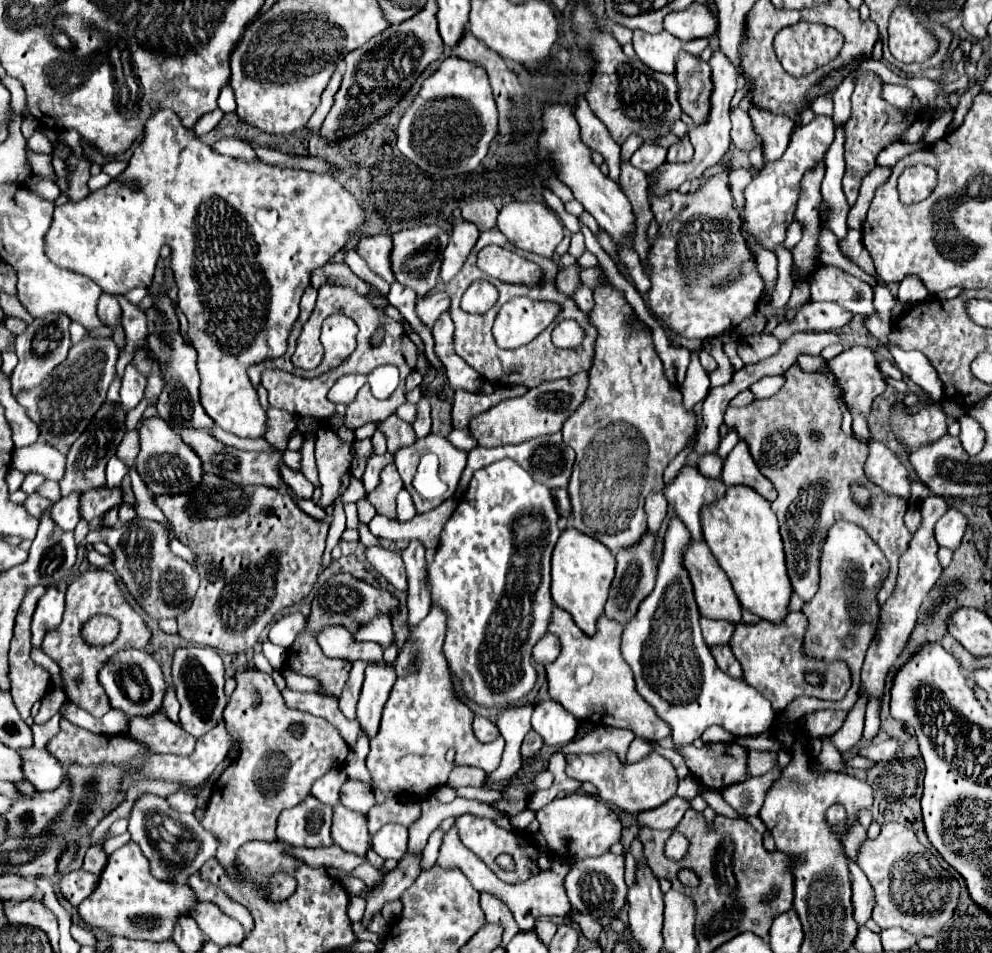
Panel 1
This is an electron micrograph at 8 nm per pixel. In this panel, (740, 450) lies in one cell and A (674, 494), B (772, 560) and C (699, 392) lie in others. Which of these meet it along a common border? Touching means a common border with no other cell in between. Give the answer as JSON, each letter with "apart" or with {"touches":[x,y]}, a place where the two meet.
{"A":{"touches":[723,482]},"B":{"touches":[752,490]},"C":"apart"}

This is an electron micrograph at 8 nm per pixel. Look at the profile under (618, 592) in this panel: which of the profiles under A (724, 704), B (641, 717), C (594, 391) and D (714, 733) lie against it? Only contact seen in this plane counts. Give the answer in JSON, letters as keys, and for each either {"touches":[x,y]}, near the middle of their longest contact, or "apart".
{"A":{"touches":[644,596]},"B":{"touches":[613,619]},"C":{"touches":[631,544]},"D":"apart"}

